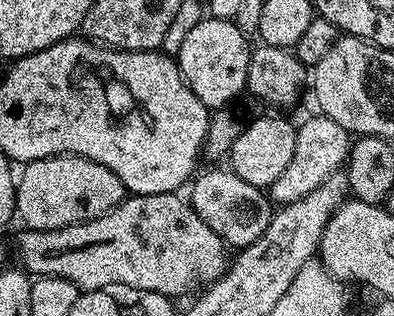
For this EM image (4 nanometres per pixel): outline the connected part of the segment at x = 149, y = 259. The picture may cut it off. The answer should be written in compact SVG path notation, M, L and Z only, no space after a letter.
M179 192L155 193L154 195L128 195L119 205L115 205L106 215L98 219L90 219L82 223L74 223L70 227L62 227L54 231L38 231L37 229L25 228L24 234L16 241L16 253L20 256L19 264L23 266L29 274L36 277L57 277L58 279L70 279L81 291L89 289L112 289L113 287L123 287L126 289L141 289L142 291L154 291L169 299L177 299L183 293L188 293L191 289L199 290L201 287L212 285L227 272L230 266L230 249L225 241L219 237L199 218L187 200L180 198Z

